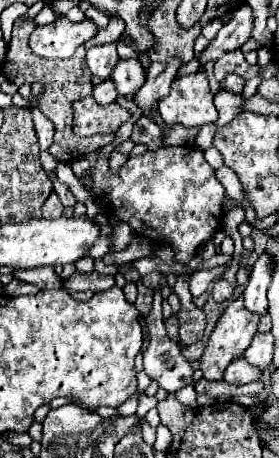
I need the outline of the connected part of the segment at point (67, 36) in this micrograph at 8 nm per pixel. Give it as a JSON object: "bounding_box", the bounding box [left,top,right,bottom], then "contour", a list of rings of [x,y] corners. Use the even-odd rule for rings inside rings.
{"bounding_box":[29,17,97,59],"contour":[[[61,17],[49,25],[37,27],[29,37],[29,45],[37,57],[67,59],[75,53],[79,45],[89,41],[95,33],[97,25],[89,19],[81,23],[71,23],[69,19]]]}

